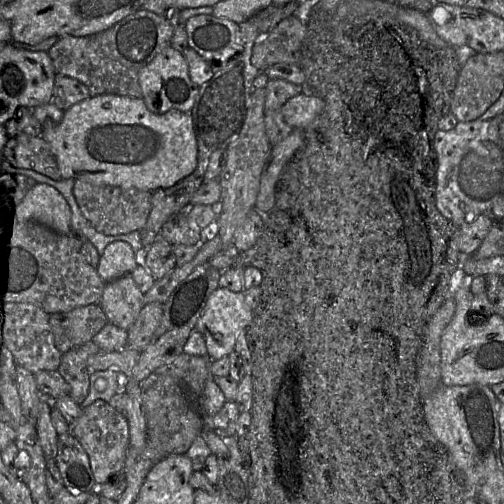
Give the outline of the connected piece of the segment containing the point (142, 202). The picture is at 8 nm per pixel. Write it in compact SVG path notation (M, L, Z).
M75 180L73 194L83 216L99 233L106 236L140 231L145 226L152 208L152 193L136 188L94 185Z

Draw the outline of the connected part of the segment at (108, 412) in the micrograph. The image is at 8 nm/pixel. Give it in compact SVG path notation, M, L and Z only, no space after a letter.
M96 401L82 410L80 417L71 425L71 434L88 455L98 487L107 484L112 477L122 474L130 447L129 423L123 413L107 402Z

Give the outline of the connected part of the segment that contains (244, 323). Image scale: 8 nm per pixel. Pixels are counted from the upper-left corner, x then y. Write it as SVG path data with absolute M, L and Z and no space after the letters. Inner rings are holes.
M218 288L208 298L202 316L196 323L194 330L200 332L206 342L208 357L212 361L228 357L235 351L239 331L248 329L253 320L253 311L245 304L243 292L234 293L225 288Z

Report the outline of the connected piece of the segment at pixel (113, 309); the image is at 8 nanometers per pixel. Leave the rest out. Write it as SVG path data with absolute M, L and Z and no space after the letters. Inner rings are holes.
M126 274L105 285L99 304L109 323L127 331L145 305L144 294Z

